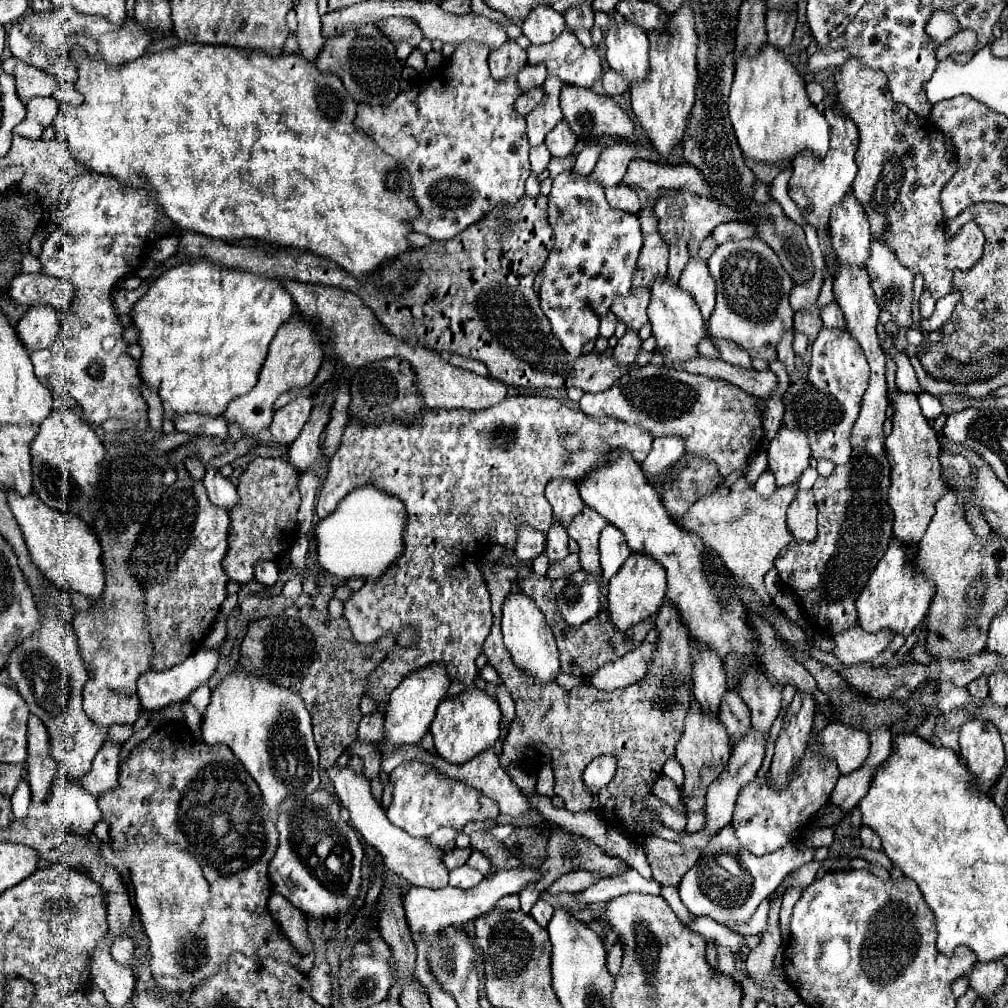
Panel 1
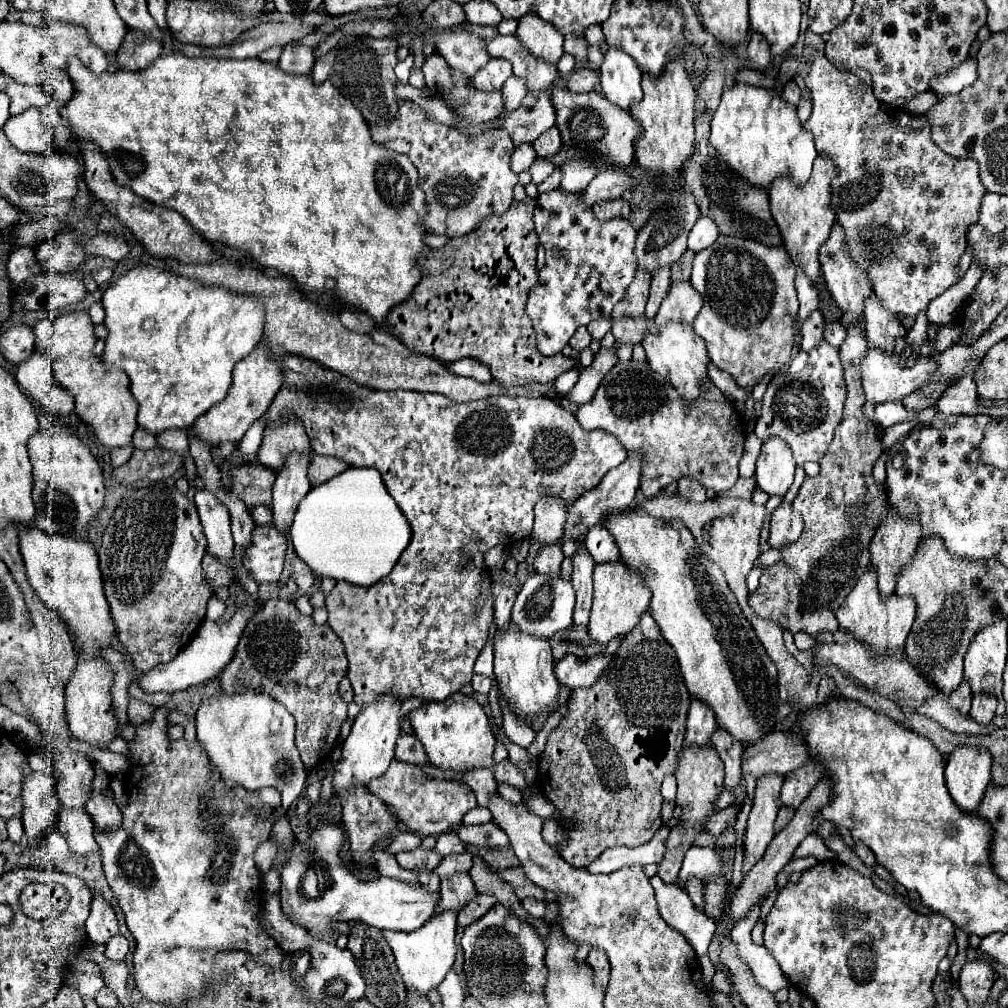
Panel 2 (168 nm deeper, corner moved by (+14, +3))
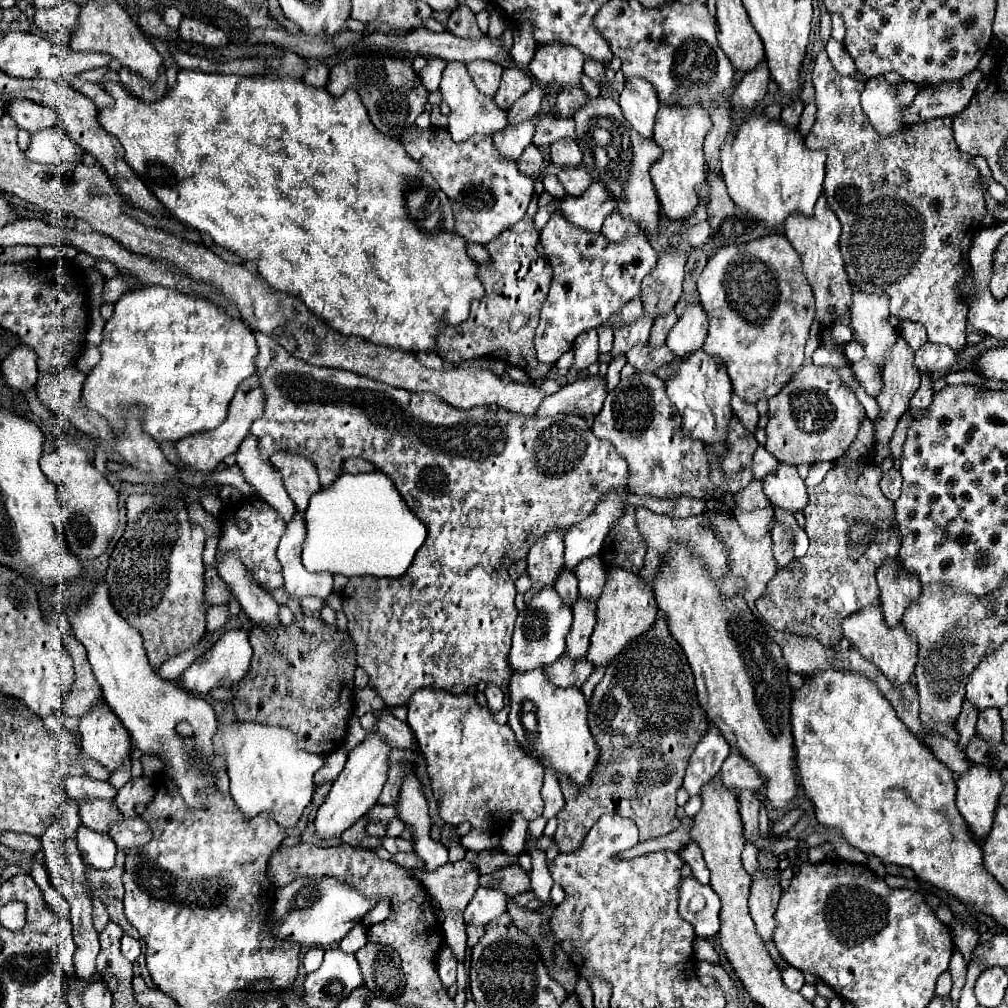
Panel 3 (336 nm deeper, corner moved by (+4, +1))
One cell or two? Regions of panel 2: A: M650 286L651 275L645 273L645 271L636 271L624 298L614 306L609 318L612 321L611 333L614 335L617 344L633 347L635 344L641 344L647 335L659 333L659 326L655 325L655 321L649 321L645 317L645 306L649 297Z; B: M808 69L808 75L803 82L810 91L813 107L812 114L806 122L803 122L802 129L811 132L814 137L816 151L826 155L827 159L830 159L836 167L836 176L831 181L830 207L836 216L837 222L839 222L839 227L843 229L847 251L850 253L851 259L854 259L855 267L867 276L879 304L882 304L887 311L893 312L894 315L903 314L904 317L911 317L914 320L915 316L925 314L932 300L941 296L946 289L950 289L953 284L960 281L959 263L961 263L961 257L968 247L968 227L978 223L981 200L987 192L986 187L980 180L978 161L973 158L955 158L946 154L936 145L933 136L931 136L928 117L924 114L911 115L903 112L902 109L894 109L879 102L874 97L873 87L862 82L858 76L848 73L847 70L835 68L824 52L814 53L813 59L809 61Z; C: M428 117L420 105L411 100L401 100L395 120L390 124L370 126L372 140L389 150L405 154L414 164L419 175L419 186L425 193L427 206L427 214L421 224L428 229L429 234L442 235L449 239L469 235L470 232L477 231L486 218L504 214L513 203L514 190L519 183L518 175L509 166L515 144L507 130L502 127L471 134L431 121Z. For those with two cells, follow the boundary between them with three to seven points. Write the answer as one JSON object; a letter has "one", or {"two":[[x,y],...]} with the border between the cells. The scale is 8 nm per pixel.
{"A":{"two":[[644,317],[615,318],[612,321]]},"B":"one","C":"one"}

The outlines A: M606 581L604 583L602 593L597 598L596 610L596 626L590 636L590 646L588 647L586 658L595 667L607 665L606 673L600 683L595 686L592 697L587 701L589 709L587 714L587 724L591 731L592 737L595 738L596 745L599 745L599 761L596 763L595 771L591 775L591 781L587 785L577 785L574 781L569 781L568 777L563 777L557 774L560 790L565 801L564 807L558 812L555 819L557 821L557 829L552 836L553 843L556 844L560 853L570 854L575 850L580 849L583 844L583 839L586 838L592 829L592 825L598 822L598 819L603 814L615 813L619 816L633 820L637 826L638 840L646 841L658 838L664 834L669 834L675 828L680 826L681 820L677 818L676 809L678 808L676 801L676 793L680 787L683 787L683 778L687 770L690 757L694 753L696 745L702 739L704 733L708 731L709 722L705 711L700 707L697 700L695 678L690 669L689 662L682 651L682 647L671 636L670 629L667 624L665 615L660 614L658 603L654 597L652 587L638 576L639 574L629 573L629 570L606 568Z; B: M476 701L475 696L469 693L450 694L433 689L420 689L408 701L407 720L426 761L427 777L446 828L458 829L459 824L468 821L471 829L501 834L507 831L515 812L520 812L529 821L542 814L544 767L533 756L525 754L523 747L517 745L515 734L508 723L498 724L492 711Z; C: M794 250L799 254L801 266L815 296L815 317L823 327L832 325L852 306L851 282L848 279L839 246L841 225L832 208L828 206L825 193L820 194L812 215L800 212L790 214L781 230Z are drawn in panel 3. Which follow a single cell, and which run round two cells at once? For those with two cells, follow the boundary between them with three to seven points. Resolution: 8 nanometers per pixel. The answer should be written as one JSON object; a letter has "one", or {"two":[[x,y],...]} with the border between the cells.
{"A":{"two":[[660,614],[646,631],[629,642],[606,664]]},"B":"one","C":"one"}

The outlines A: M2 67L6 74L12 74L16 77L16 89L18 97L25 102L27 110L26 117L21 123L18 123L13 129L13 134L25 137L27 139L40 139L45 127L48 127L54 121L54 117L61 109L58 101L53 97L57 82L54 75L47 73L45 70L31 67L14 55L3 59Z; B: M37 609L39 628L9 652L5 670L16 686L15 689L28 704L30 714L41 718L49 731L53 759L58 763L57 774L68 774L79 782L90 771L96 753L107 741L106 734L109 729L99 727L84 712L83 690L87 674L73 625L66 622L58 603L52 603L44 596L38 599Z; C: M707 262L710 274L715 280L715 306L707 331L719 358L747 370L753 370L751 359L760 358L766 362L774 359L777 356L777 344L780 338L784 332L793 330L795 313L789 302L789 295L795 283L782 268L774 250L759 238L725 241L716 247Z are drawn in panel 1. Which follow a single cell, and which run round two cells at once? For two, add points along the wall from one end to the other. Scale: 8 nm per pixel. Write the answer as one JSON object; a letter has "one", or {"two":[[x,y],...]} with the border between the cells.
{"A":{"two":[[52,96],[31,96],[26,102]]},"B":"one","C":{"two":[[708,336],[727,338],[737,343],[751,358]]}}

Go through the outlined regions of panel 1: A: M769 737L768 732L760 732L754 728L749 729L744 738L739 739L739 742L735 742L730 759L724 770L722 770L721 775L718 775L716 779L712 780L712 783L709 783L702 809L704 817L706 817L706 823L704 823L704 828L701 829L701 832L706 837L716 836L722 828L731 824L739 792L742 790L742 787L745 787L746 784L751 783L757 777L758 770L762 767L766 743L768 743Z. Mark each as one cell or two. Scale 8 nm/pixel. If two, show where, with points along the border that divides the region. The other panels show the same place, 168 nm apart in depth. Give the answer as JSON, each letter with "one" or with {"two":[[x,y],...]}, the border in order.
{"A":"one"}

